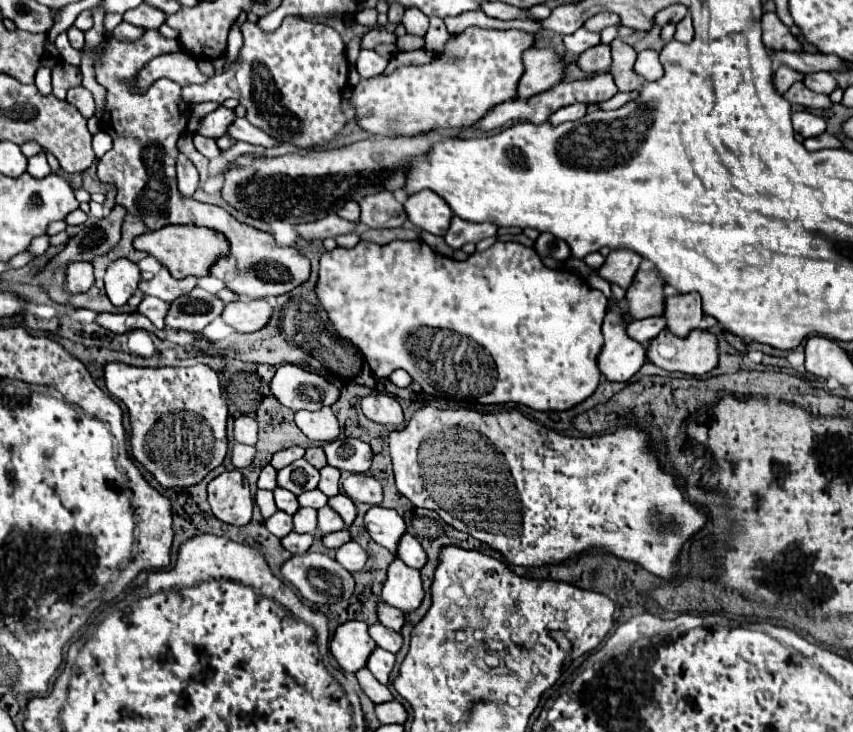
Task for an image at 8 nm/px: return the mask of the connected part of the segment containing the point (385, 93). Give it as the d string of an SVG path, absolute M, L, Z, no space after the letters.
M466 28L450 36L442 52L424 66L400 66L392 74L360 80L344 110L352 110L356 124L380 138L418 136L438 128L466 130L502 102L518 100L518 82L524 74L522 52L534 46L534 34L524 30Z

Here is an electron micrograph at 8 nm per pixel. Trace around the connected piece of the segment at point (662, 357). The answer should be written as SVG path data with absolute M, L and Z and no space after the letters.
M700 328L684 338L664 330L650 342L648 358L668 372L704 376L718 366L718 338Z

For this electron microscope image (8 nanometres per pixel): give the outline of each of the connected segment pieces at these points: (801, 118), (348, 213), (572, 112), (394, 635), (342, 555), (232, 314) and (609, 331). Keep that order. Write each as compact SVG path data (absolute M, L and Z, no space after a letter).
M804 110L792 114L792 124L794 124L794 130L804 138L818 136L818 134L822 134L826 130L826 122L820 116L804 112Z
M346 202L340 210L338 210L338 216L340 218L346 218L350 222L358 222L360 218L360 206L356 202Z
M570 104L570 106L564 106L560 108L558 112L554 112L550 116L550 122L556 126L556 124L562 124L562 122L568 122L568 120L580 120L584 114L586 114L586 104Z
M382 624L370 626L370 636L374 638L374 642L376 642L380 648L384 648L384 650L388 650L388 652L392 652L392 654L398 654L398 650L402 648L402 636L400 636L398 632L382 626Z
M348 542L346 546L340 546L340 548L336 550L336 560L338 560L348 572L358 572L358 570L362 570L362 566L366 564L366 558L368 558L366 550L364 550L360 544L356 544L356 542Z
M238 300L226 304L222 318L238 332L256 332L270 322L272 306L266 300Z
M596 272L590 274L588 284L590 284L592 288L600 290L600 292L610 300L610 304L612 304L610 310L608 310L608 314L606 314L606 318L604 318L604 326L602 326L604 348L602 348L600 358L598 358L600 372L604 374L604 378L608 378L608 380L612 380L612 382L628 382L628 380L648 362L648 358L646 358L646 348L644 348L642 344L634 342L634 340L626 334L628 320L624 320L624 314L628 312L628 308L626 308L624 302L616 302L616 300L614 300L614 296L612 296L612 292L610 292L610 284L608 284L606 280L602 280Z

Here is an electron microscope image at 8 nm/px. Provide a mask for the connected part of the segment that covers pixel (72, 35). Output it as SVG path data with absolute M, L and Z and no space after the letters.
M73 25L67 30L67 35L71 46L81 50L85 42L84 33Z

